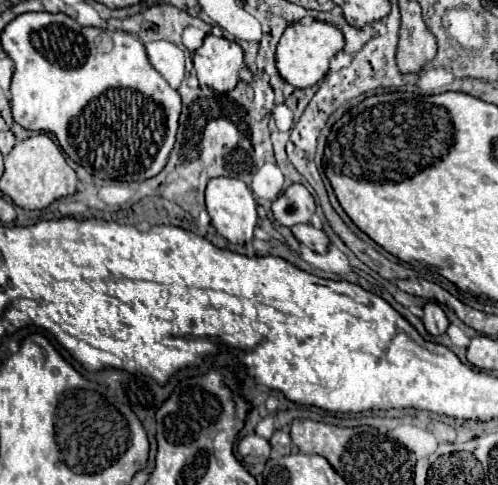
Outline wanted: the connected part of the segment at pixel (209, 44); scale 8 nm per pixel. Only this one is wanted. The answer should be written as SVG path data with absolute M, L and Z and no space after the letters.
M208 34L204 44L194 52L192 62L200 86L230 92L238 84L238 70L244 66L244 56L238 42Z

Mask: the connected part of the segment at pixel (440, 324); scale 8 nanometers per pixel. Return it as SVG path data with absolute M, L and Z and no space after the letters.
M426 302L422 322L424 322L424 328L428 330L428 334L432 334L432 336L444 334L446 328L448 328L448 324L450 324L448 318L446 318L446 314L444 314L444 310L436 302Z

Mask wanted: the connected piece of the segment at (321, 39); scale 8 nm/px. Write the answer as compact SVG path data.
M312 20L308 24L304 22L292 22L280 42L278 42L278 50L276 50L276 68L280 72L280 76L296 86L296 88L308 88L314 86L316 82L320 82L324 78L324 74L328 72L330 60L344 48L344 36L342 32L328 22L318 22Z

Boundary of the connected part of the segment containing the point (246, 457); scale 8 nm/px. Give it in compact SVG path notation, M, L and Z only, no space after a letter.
M250 434L250 436L240 440L238 452L242 454L242 460L246 464L264 464L270 458L272 446L270 446L268 440L264 440L264 438L256 436L256 434Z

